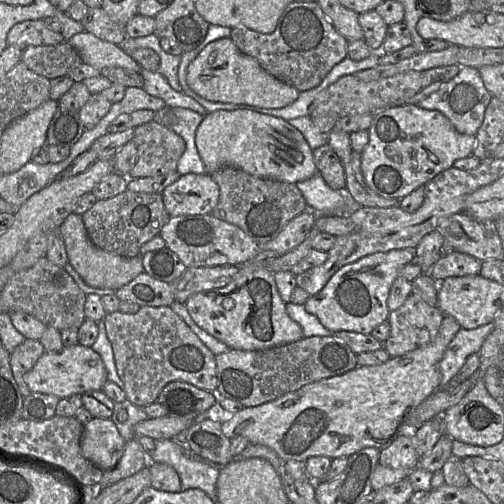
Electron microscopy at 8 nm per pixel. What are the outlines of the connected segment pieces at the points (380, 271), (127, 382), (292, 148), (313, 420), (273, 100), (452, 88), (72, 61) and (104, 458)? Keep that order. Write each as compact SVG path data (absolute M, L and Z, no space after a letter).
M416 248L390 250L365 256L341 267L316 294L305 302L305 310L316 316L331 332L350 331L371 334L373 329L387 321L390 289L400 270L416 256Z
M142 306L136 314L116 311L107 313L103 320L117 374L124 383L126 398L134 405L144 408L156 402L161 390L173 381L216 392L215 355L170 306Z
M248 109L206 114L196 131L195 142L207 174L231 166L252 176L297 184L318 172L313 150L297 128L282 118Z
M445 316L436 338L430 344L402 356L391 357L382 364L357 366L342 375L315 381L262 405L244 407L221 423L222 433L228 439L242 436L250 444L267 446L283 461L305 462L308 458L315 456L326 456L330 459L349 457L369 447L382 450L399 435L406 433L405 421L409 413L440 387L439 363L448 344L460 329L460 324L453 317Z
M231 37L207 44L188 66L187 83L199 96L213 102L247 104L260 108L283 108L293 103L300 91L264 70L256 59L242 53Z
M460 67L459 73L443 84L439 90L417 103L427 110L438 110L444 114L454 128L463 134L476 136L484 120L485 110L492 100L492 95L486 89L479 69Z
M68 41L57 45L29 46L23 50L22 62L30 70L49 80L68 76L71 70L83 63Z
M93 417L84 425L80 447L87 460L106 471L118 462L125 443L110 418Z

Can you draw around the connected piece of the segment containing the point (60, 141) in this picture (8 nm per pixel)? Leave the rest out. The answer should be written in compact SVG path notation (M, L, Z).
M58 106L47 131L47 144L69 147L73 146L85 132L79 111Z

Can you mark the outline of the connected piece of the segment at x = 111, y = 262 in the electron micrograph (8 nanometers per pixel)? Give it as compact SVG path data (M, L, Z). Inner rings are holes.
M70 213L59 226L59 234L64 241L69 263L89 286L117 290L144 271L141 256L123 257L95 246L88 237L80 214Z

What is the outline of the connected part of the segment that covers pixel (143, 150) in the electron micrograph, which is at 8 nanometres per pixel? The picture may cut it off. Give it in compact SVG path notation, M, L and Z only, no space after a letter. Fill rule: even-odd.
M151 121L135 128L132 140L137 147L138 159L128 178L154 177L176 171L179 159L186 148L181 136L158 121Z

